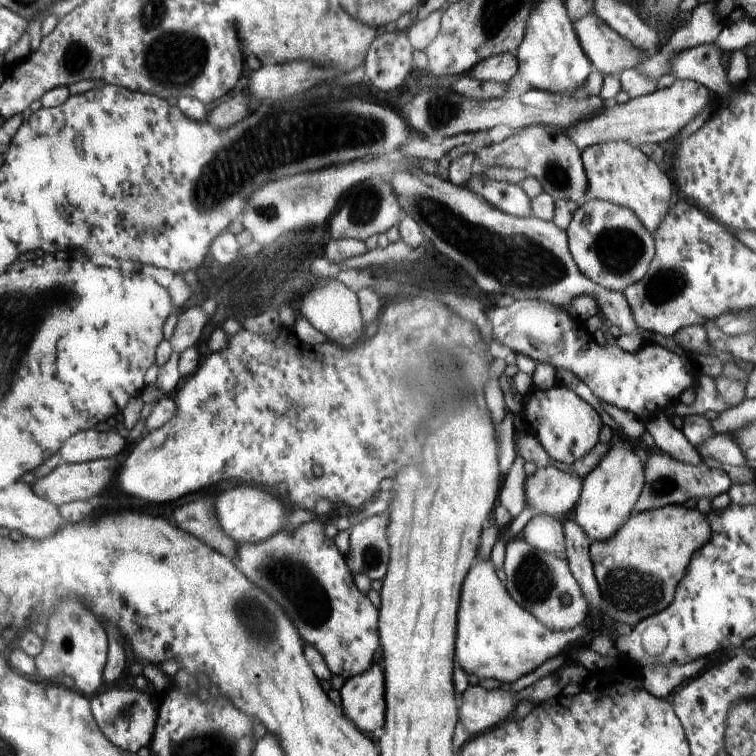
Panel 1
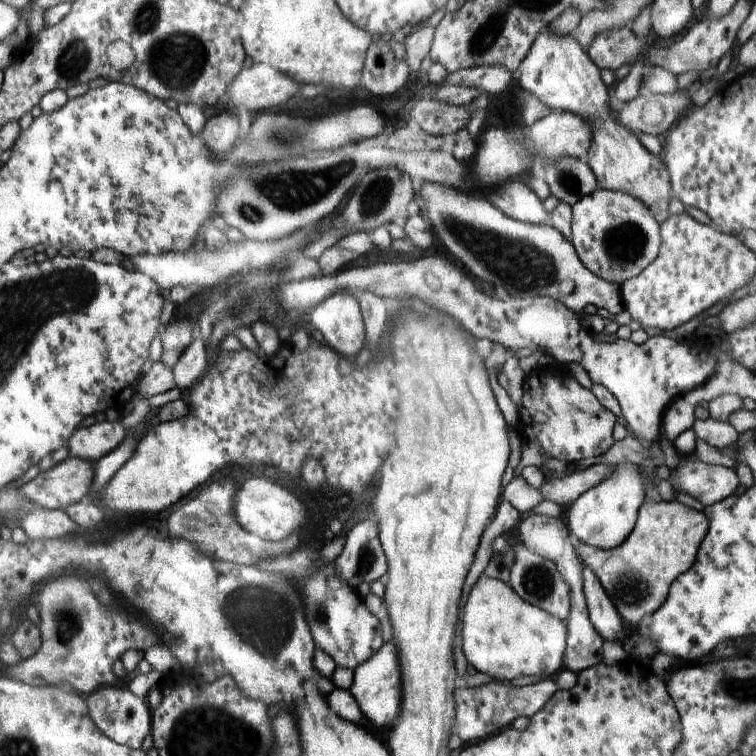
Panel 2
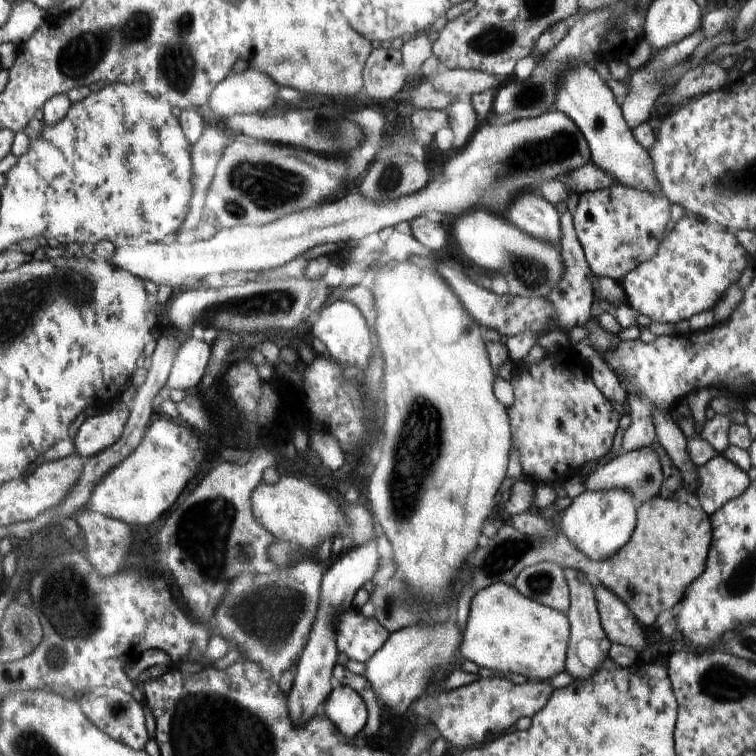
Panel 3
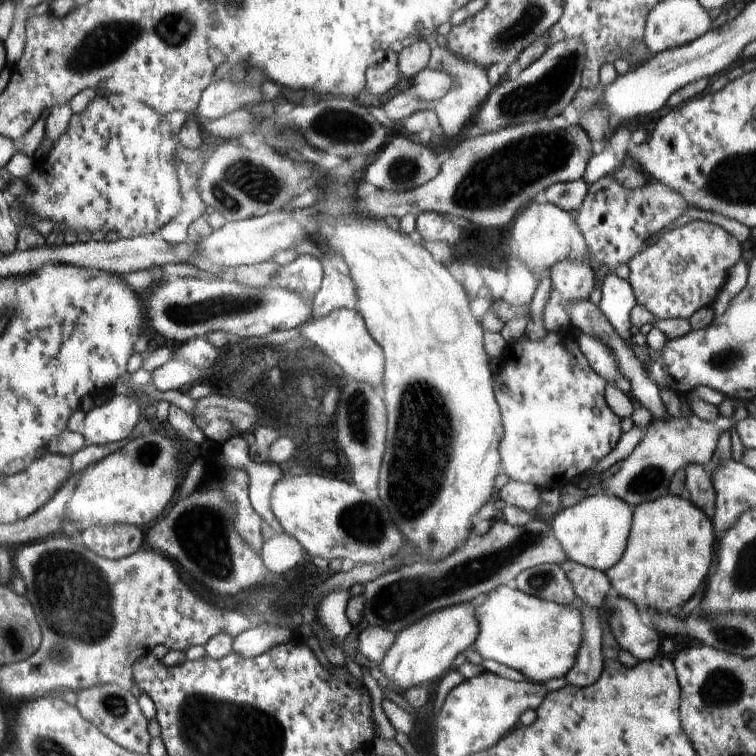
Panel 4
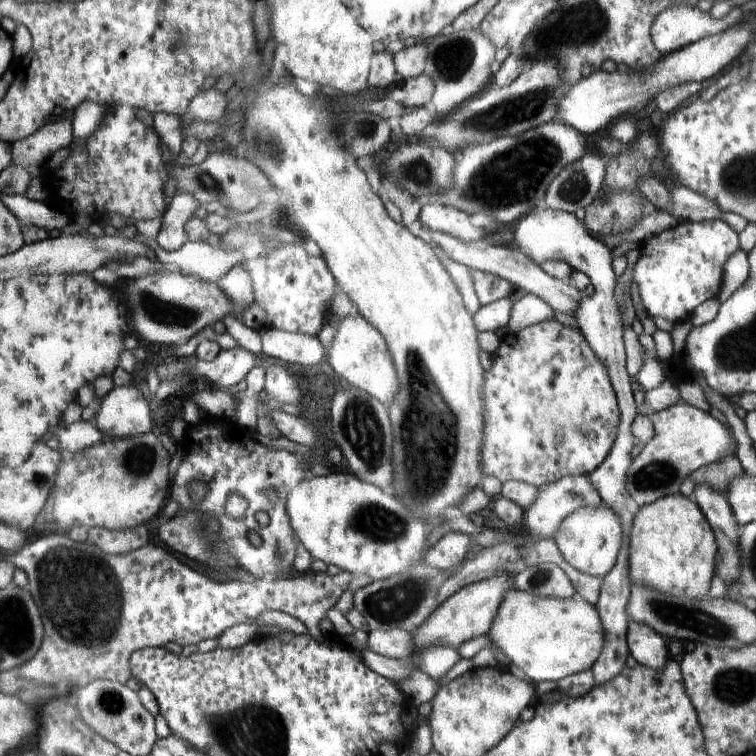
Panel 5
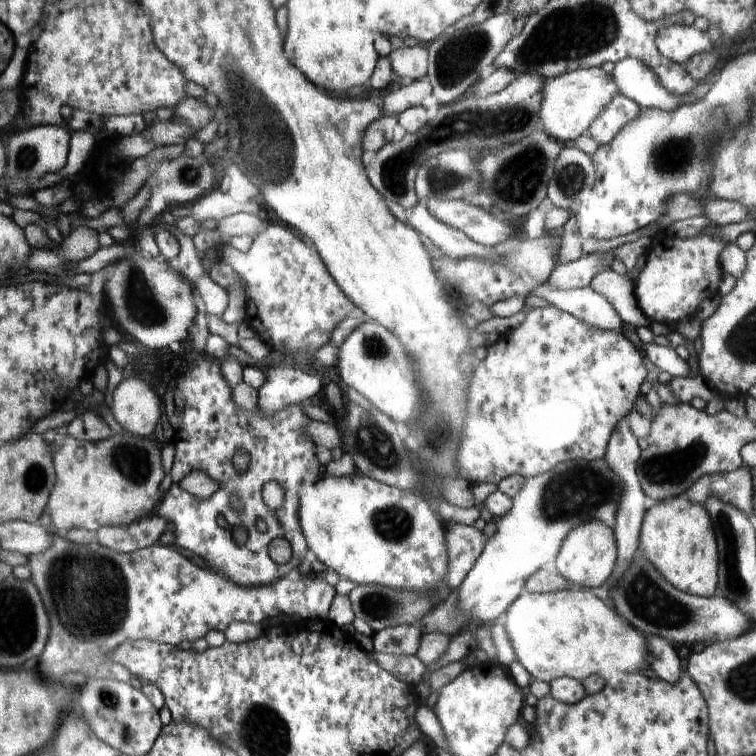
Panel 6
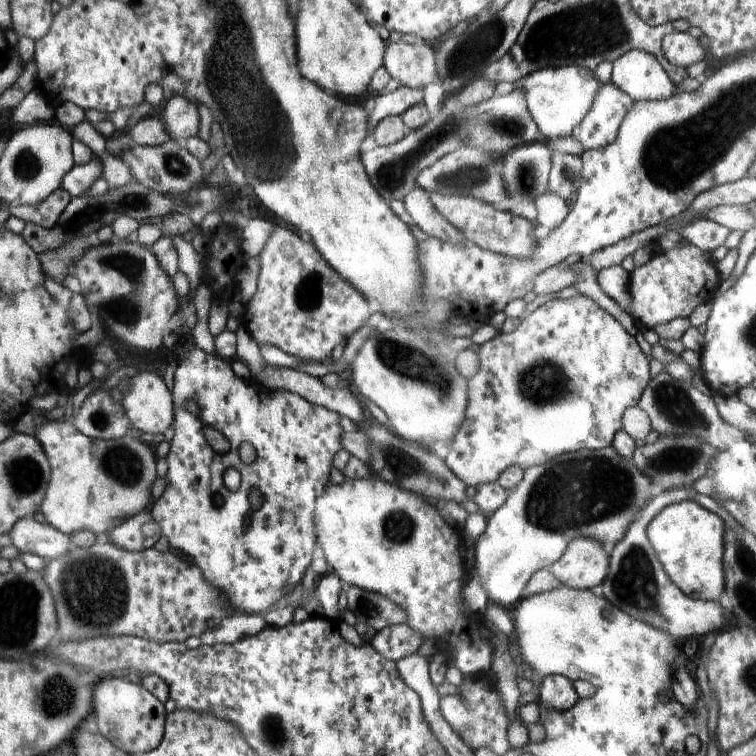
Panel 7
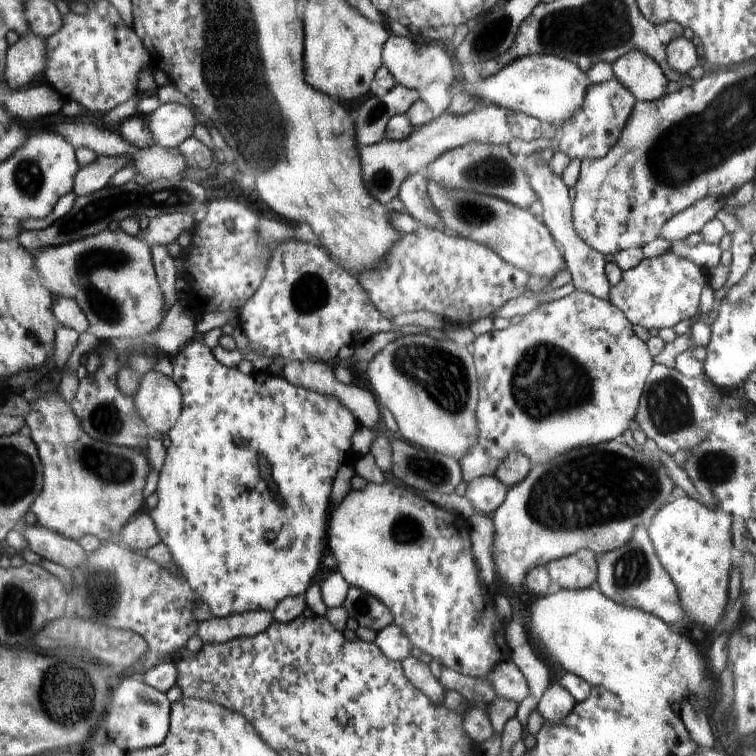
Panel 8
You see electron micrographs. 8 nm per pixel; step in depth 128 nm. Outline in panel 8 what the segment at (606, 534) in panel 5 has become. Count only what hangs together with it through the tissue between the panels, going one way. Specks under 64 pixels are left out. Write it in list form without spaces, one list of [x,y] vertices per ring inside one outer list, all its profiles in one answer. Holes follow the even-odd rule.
[[[580,548],[574,555],[545,564],[552,582],[562,589],[587,589],[596,582],[596,556],[588,548]]]

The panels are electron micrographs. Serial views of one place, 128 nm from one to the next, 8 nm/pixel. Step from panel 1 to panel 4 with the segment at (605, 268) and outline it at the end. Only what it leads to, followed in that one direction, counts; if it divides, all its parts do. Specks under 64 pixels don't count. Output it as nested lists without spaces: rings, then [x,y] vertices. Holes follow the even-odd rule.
[[[606,175],[589,186],[582,206],[577,210],[576,221],[590,256],[614,273],[618,266],[628,264],[644,251],[651,236],[678,220],[690,208],[682,194],[654,178],[649,177],[642,188],[627,189],[612,176]]]

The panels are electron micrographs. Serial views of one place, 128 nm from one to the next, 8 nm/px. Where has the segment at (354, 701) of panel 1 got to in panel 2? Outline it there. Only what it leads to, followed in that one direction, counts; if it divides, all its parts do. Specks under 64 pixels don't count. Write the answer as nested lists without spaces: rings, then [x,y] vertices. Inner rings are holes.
[[[394,640],[389,642],[390,644],[385,644],[377,655],[365,660],[360,667],[353,670],[352,684],[348,689],[348,692],[354,695],[358,708],[363,712],[363,718],[366,714],[366,718],[376,726],[392,724],[394,718],[400,714],[400,706],[402,706],[402,676],[400,676],[398,648]]]

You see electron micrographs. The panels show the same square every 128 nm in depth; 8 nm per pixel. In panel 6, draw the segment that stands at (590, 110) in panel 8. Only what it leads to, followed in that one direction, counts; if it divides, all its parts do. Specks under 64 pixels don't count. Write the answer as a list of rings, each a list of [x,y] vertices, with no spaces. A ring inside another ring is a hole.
[[[618,93],[612,98],[612,102],[606,106],[606,110],[600,112],[594,124],[590,126],[588,135],[594,138],[598,144],[608,146],[616,138],[618,132],[629,122],[632,122],[641,108],[629,98]]]

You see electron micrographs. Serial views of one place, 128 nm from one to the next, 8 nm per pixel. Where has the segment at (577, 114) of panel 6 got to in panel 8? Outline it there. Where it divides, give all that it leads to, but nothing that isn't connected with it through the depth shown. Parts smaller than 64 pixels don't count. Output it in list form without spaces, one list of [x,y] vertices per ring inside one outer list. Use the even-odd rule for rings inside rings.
[[[524,56],[502,67],[494,76],[483,78],[480,82],[469,82],[464,78],[455,79],[448,89],[451,93],[464,92],[474,96],[480,105],[496,104],[516,113],[524,113],[540,120],[543,124],[559,129],[566,120],[570,120],[584,104],[588,86],[592,82],[579,66],[558,56]]]

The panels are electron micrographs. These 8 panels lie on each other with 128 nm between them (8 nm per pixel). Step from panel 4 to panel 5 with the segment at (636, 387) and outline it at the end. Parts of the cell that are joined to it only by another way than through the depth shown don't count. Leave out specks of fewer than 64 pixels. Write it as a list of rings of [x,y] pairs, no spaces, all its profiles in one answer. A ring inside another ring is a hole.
[[[428,230],[430,239],[442,250],[444,254],[450,256],[455,262],[466,265],[470,269],[477,269],[483,272],[493,273],[495,276],[508,280],[516,288],[523,289],[526,293],[538,296],[543,302],[550,306],[552,311],[559,310],[572,315],[577,308],[578,302],[581,300],[583,293],[573,288],[567,280],[558,280],[549,276],[540,268],[528,260],[528,256],[524,256],[518,250],[512,248],[492,246],[487,244],[486,248],[474,246],[474,244],[464,244],[459,239],[449,236],[439,231]]]

